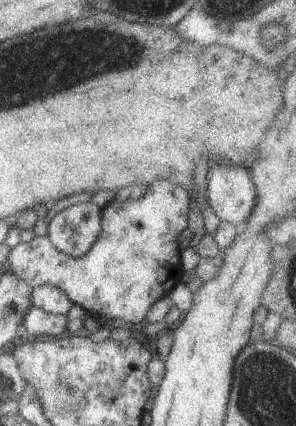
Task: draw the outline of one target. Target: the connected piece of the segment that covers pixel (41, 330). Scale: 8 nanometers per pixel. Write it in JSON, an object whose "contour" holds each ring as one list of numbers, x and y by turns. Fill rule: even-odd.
{"contour":[[32,306,25,315,23,325,30,336,37,339,42,336,62,337,68,334,68,318,66,315,52,315,40,308]]}

